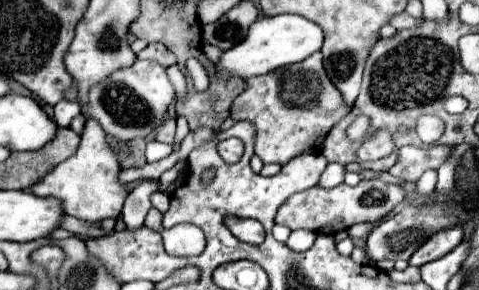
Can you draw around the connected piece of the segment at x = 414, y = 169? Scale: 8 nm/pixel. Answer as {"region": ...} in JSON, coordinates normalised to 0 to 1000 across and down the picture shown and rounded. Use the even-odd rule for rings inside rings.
{"region":[[[910,500],[898,514],[839,507],[831,514],[831,555],[814,576],[810,597],[843,624],[873,624],[885,590],[914,583],[944,534],[944,521],[944,500]]]}

